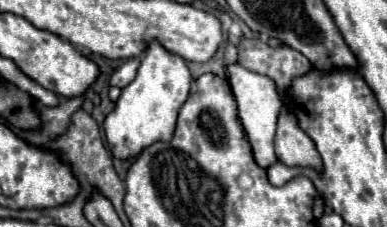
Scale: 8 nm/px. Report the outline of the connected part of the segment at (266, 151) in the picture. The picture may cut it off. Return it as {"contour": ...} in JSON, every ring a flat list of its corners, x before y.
{"contour":[[231,65,229,67,229,81,231,81,231,91,237,99,237,109,239,109,241,123,245,127,245,133,247,133,251,149,253,149,255,163,261,169,267,169,267,167,271,167,271,163,277,161,277,157,273,153,273,141,275,141,275,131,277,131,277,119,279,119,279,113,283,109,279,89,277,89,275,81,269,79,267,75,253,73,253,71,249,71,241,65]]}

